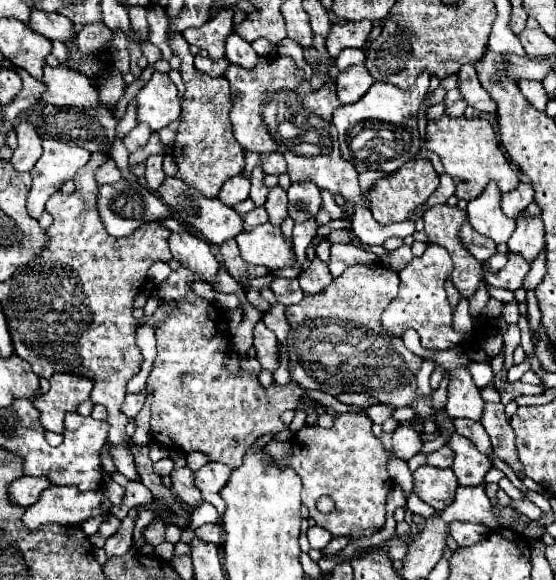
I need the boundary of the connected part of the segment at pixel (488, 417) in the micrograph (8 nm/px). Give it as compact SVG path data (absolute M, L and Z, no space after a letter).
M486 403L484 415L482 415L482 425L486 433L490 435L490 441L494 445L494 453L504 459L512 469L522 471L522 463L518 461L518 455L514 451L514 431L510 427L510 421L504 415L504 405L502 403Z

